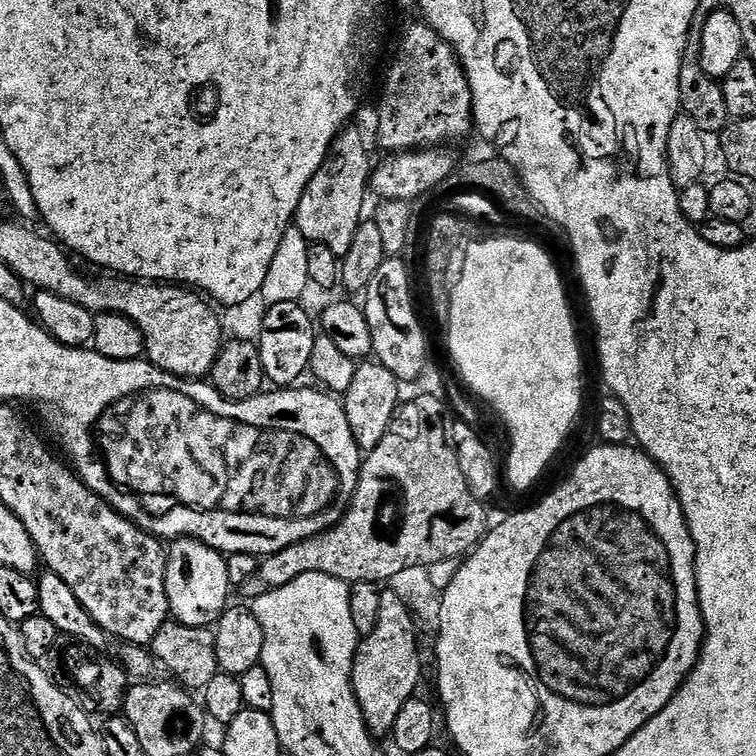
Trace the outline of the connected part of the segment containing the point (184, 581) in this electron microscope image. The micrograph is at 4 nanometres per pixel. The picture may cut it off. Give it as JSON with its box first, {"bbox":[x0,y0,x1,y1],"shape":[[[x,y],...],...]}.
{"bbox":[165,537,230,628],"shape":[[[177,537],[167,549],[165,590],[171,617],[188,627],[208,628],[220,620],[230,600],[230,574],[225,557],[192,537]]]}

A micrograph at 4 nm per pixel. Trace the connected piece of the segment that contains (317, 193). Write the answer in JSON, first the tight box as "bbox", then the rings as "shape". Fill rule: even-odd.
{"bbox":[295,126,374,237],"shape":[[[349,126],[340,132],[315,178],[308,184],[302,202],[296,211],[295,227],[304,236],[311,237],[321,226],[328,226],[332,233],[338,234],[349,226],[356,226],[362,220],[364,190],[368,190],[374,169],[373,161],[364,142],[361,132],[355,126]]]}

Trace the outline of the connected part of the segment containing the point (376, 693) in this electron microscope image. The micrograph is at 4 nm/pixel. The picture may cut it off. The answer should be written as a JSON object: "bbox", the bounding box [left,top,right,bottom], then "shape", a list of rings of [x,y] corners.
{"bbox":[356,590,422,738],"shape":[[[384,590],[380,596],[380,613],[376,616],[376,625],[372,628],[372,633],[365,635],[361,639],[360,646],[356,650],[358,659],[358,670],[362,670],[362,690],[366,692],[364,704],[366,704],[366,714],[376,714],[374,704],[384,706],[380,710],[380,720],[371,720],[367,724],[368,731],[373,737],[384,738],[391,733],[395,726],[395,719],[402,711],[402,706],[417,695],[416,687],[421,687],[422,681],[419,670],[419,647],[416,644],[416,630],[410,610],[403,604],[402,599],[392,591]]]}

